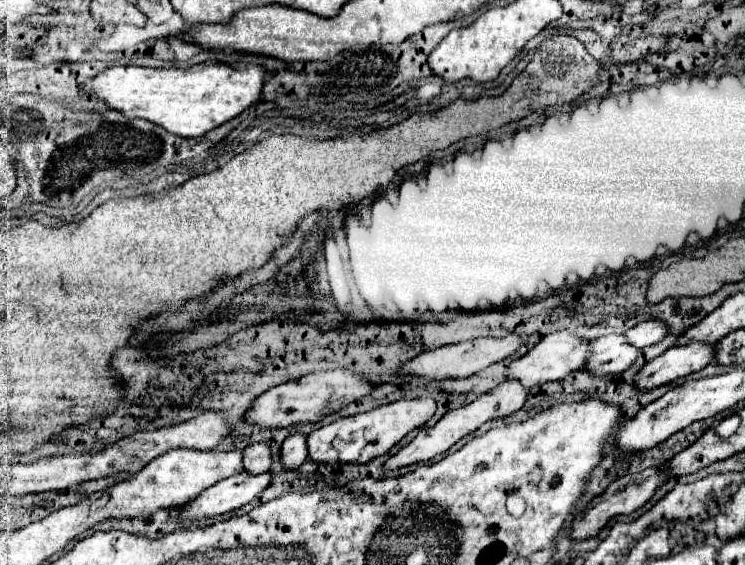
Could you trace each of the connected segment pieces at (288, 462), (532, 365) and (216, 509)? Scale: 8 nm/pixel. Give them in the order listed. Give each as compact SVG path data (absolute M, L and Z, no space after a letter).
M292 433L286 437L282 445L282 459L286 469L298 469L308 459L308 447L306 447L306 435L304 433Z
M554 331L546 335L534 349L530 349L522 359L514 361L508 371L508 379L518 379L526 389L536 385L544 385L550 381L560 381L566 375L572 375L586 367L586 359L590 357L590 343L570 331Z
M242 471L234 477L228 477L202 495L198 495L194 501L186 503L182 507L186 519L202 519L202 517L214 517L232 509L238 509L246 503L250 503L262 489L266 489L272 481L272 473L266 471L262 475L250 475L248 471Z

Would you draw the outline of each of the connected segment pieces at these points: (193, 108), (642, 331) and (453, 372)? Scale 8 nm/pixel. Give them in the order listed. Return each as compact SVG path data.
M214 63L214 65L192 65L192 67L170 67L170 69L152 69L152 67L110 67L88 81L86 91L96 95L98 99L106 101L108 107L122 111L126 117L140 117L148 119L156 125L162 125L166 131L180 135L180 137L202 137L208 131L220 127L222 123L234 119L244 109L260 101L262 87L264 87L266 67L262 65L246 65L244 69L236 69L232 65Z
M652 319L652 321L644 321L644 323L638 323L634 325L626 337L632 345L636 347L646 347L646 345L654 345L658 341L662 341L666 335L670 335L670 327L660 321L660 319Z
M510 333L506 337L478 337L478 339L470 339L466 343L454 343L454 345L446 345L434 351L426 351L422 355L418 355L416 359L412 359L410 363L404 365L402 373L414 373L414 375L422 375L428 379L448 379L448 377L470 377L482 369L486 369L492 363L498 363L506 357L510 357L512 353L516 353L520 349L520 345L524 345L524 339L520 333Z

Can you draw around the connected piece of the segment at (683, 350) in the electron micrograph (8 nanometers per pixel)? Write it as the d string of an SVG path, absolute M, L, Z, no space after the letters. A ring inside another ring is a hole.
M692 341L688 345L670 347L664 355L648 361L636 375L640 389L654 389L686 377L710 365L716 359L716 345L706 341Z

